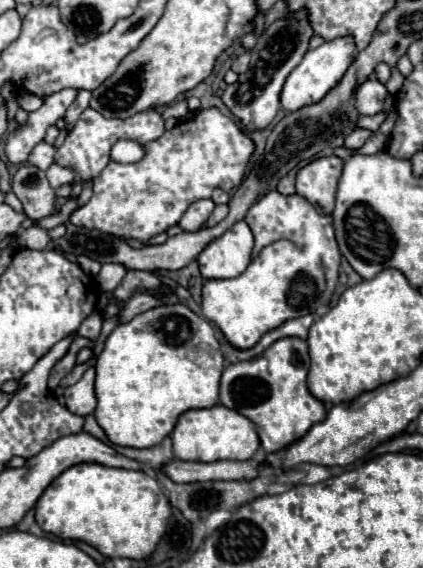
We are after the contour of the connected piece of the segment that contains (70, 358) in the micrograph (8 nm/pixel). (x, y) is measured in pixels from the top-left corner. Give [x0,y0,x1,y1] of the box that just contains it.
[48,337,92,389]

